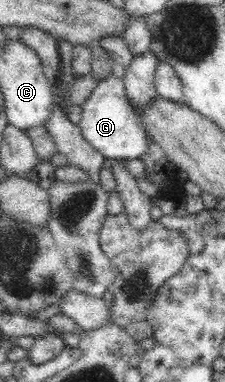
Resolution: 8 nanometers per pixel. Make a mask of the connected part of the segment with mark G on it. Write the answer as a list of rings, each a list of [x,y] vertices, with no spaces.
[[[120,34],[99,38],[97,42],[112,55],[112,72],[99,80],[96,88],[82,106],[83,113],[79,124],[81,135],[106,159],[124,159],[125,161],[142,159],[142,156],[149,152],[149,138],[147,132],[139,125],[124,84],[126,69],[134,54]]]

